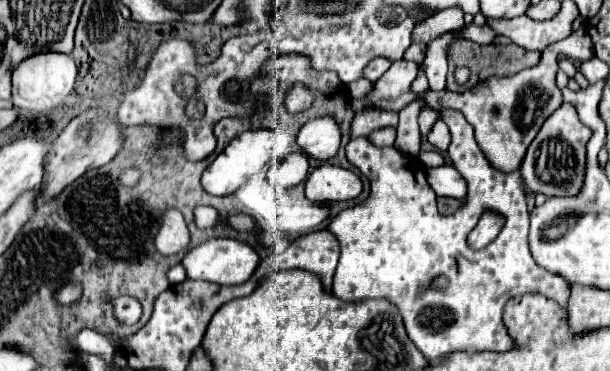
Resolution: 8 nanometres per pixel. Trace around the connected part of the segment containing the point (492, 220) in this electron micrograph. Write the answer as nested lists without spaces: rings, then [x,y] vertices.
[[[492,210],[484,212],[480,222],[476,224],[476,228],[468,236],[470,248],[486,248],[486,244],[498,236],[502,224],[504,224],[504,218],[498,212],[492,212]]]

